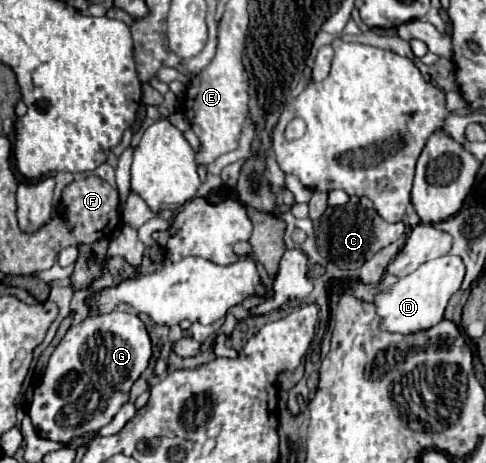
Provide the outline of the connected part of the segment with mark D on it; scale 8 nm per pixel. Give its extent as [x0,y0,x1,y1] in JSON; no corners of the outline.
[374,255,464,335]

